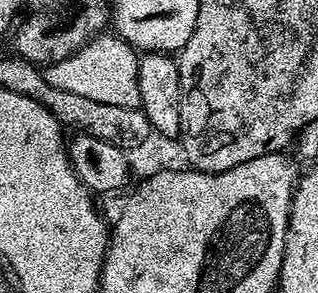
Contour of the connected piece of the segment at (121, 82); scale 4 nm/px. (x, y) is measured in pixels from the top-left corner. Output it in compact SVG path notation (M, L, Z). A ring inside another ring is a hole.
M117 35L94 37L80 51L60 59L45 70L46 81L52 87L84 95L84 99L96 99L100 103L116 103L116 107L139 107L140 83L138 82L139 54L133 45L127 45Z

